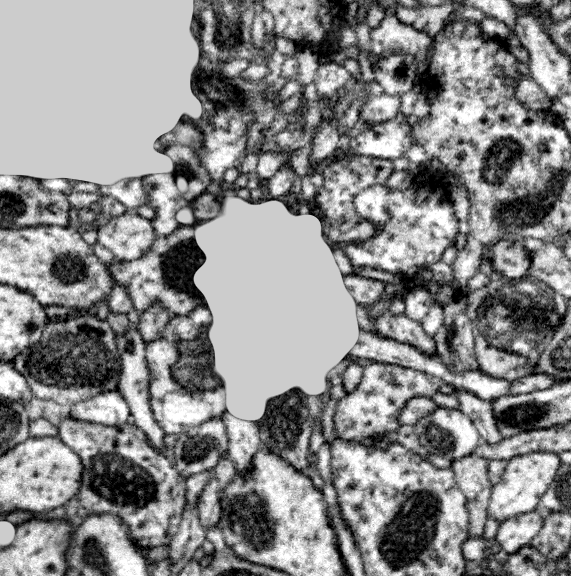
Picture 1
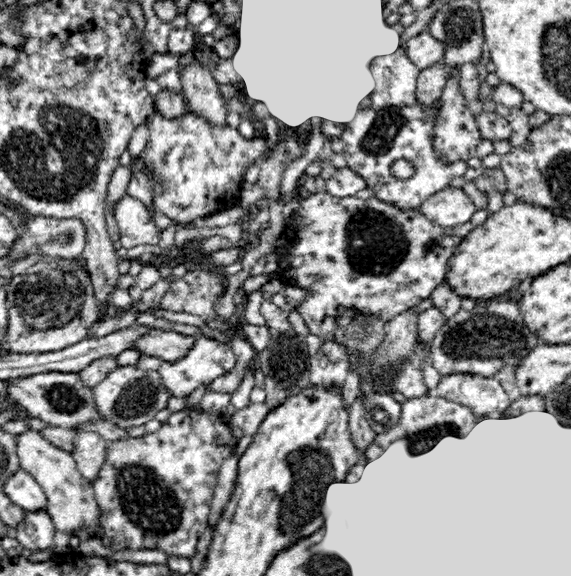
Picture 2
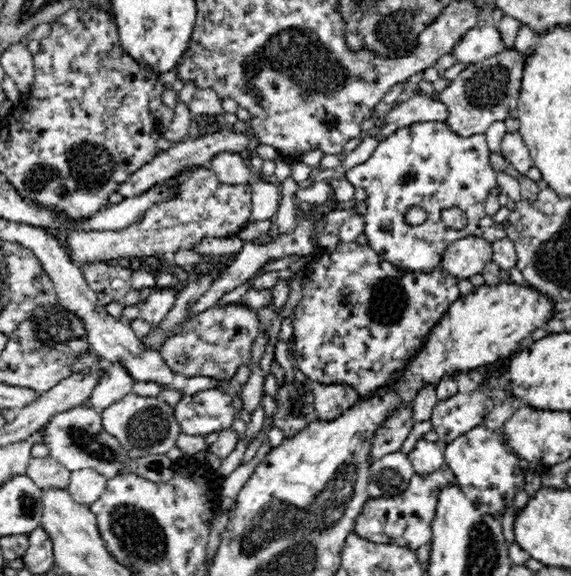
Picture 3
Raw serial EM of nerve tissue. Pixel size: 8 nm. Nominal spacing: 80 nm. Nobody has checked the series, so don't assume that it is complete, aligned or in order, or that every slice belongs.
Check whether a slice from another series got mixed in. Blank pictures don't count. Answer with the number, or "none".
none

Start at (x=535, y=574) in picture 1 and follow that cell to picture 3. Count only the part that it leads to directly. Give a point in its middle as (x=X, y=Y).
(x=39, y=558)

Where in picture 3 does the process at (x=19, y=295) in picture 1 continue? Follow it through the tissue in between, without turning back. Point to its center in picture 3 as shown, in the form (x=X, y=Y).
(x=562, y=372)

